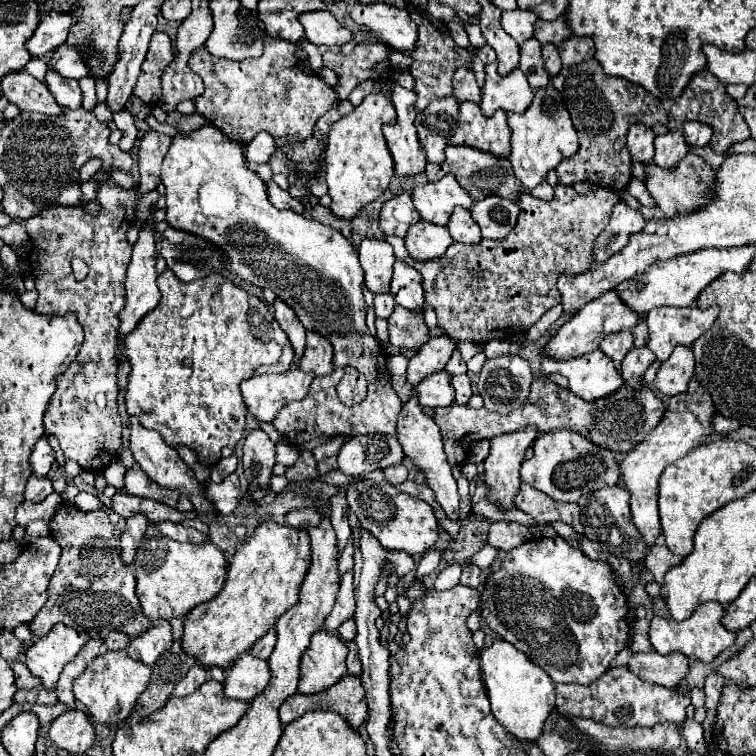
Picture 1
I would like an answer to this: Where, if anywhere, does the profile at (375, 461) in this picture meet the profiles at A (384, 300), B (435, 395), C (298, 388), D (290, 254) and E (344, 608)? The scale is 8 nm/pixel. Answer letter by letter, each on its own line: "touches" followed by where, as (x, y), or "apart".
A: apart
B: apart
C: apart
D: touches (372, 434)
E: apart

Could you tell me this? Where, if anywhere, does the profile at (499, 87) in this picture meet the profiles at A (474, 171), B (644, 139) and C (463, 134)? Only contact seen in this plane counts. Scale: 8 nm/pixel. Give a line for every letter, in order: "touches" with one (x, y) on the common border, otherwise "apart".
A: apart
B: apart
C: touches (492, 114)

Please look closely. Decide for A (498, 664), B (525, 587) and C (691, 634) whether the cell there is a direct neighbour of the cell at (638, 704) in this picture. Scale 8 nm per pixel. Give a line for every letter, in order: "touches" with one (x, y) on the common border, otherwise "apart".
A: touches (554, 696)
B: touches (583, 684)
C: apart

